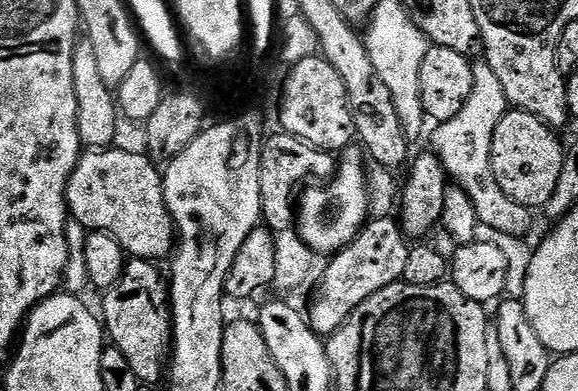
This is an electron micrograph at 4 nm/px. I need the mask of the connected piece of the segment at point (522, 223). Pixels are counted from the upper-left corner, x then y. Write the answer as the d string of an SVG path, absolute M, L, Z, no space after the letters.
M485 60L475 61L473 89L462 110L448 120L441 121L432 134L431 149L443 164L453 183L470 195L470 200L478 212L481 224L499 230L502 234L524 238L532 226L531 209L521 206L509 198L494 177L492 150L494 130L502 120L510 105L502 82L494 75L494 70Z

